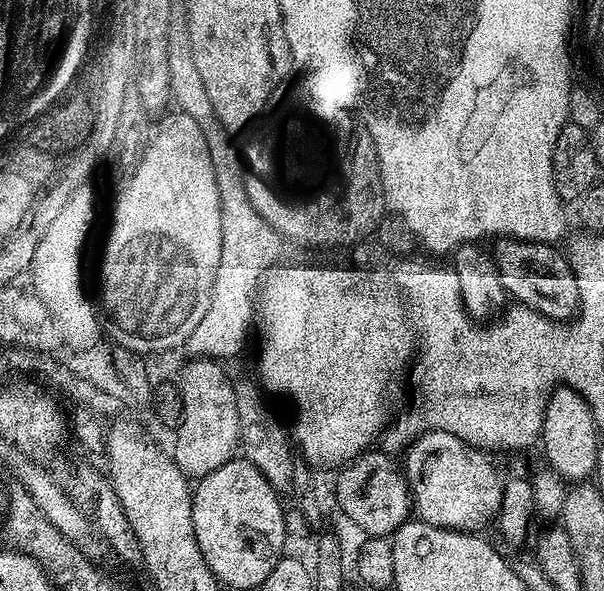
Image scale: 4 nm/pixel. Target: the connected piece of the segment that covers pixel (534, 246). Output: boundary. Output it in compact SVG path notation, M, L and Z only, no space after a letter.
M500 237L496 243L494 272L509 296L521 307L534 309L547 319L568 321L579 312L580 286L567 258L546 243L530 243L519 239Z

